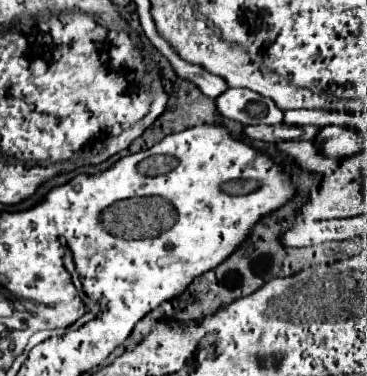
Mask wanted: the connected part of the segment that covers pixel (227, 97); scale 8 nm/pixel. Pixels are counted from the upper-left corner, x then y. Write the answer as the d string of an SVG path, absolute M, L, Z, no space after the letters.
M228 88L216 98L216 108L222 116L248 124L282 124L282 110L266 96L248 88Z

